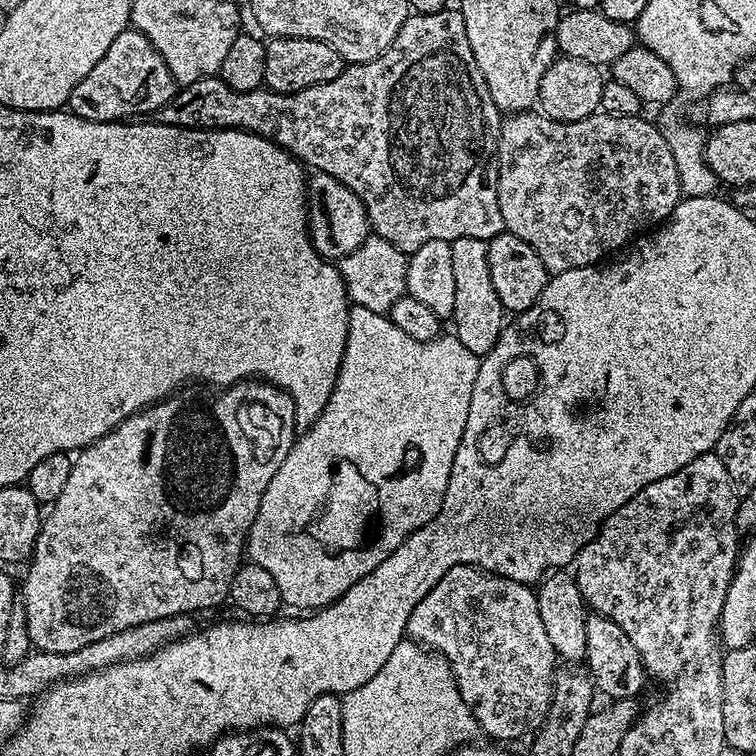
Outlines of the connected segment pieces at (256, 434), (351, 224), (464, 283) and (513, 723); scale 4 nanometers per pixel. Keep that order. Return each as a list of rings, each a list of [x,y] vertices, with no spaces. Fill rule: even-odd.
[[[241,382],[225,387],[221,392],[224,393],[209,408],[200,408],[198,401],[191,400],[188,396],[180,396],[181,394],[157,400],[123,420],[119,426],[95,440],[93,444],[79,449],[78,455],[72,461],[70,479],[66,481],[66,487],[50,505],[49,512],[52,513],[49,516],[47,513],[46,519],[41,523],[36,546],[30,557],[32,565],[24,576],[24,588],[22,584],[22,603],[26,610],[33,649],[56,658],[66,655],[67,652],[79,654],[87,644],[110,638],[130,626],[154,622],[158,618],[197,614],[196,612],[204,612],[207,608],[216,608],[228,600],[228,587],[245,555],[248,531],[256,521],[262,494],[266,494],[270,478],[278,474],[278,466],[286,462],[286,454],[290,454],[292,445],[296,443],[298,425],[296,404],[292,401],[292,396],[275,384]]]
[[[313,171],[306,180],[306,199],[308,201],[308,237],[312,239],[312,245],[318,255],[328,262],[339,262],[344,256],[358,251],[363,242],[370,235],[368,215],[358,198],[338,178],[330,178],[330,174]]]
[[[458,238],[451,241],[450,262],[454,265],[454,310],[450,317],[454,334],[466,346],[466,350],[483,358],[496,345],[506,323],[506,313],[502,302],[498,302],[498,293],[494,291],[494,282],[490,278],[490,262],[488,261],[488,241],[478,238]]]
[[[459,564],[450,570],[446,570],[446,574],[434,586],[434,590],[430,590],[430,594],[426,594],[426,598],[422,598],[422,602],[418,602],[418,606],[414,606],[414,614],[410,614],[408,619],[407,635],[416,643],[424,645],[425,648],[440,653],[447,660],[448,665],[452,667],[452,673],[456,679],[458,690],[462,694],[462,698],[466,702],[466,706],[474,714],[477,727],[493,736],[493,741],[508,742],[504,740],[520,740],[523,736],[531,737],[540,731],[540,727],[544,724],[544,719],[548,717],[548,711],[552,705],[552,685],[556,683],[558,675],[558,657],[554,646],[550,646],[550,637],[546,635],[546,626],[542,626],[542,614],[538,614],[538,598],[535,591],[529,585],[518,584],[513,580],[507,580],[504,576],[495,576],[492,572],[484,572],[481,568],[471,564]]]

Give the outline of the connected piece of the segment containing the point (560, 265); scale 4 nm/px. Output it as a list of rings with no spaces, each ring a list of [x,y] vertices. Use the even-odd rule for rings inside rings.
[[[539,110],[514,112],[503,117],[498,146],[496,147],[498,206],[502,210],[502,222],[507,231],[513,232],[518,238],[522,238],[522,242],[526,242],[526,246],[531,246],[535,250],[538,258],[542,258],[542,266],[546,266],[549,274],[599,265],[605,258],[619,253],[625,246],[631,245],[637,237],[647,233],[653,226],[667,221],[677,204],[680,203],[682,193],[680,179],[678,178],[678,166],[674,166],[674,154],[670,154],[670,146],[666,142],[664,132],[661,129],[656,129],[650,121],[644,119],[640,116],[610,118],[603,114],[597,114],[582,118],[578,122],[558,122],[550,119],[549,116],[544,115]]]

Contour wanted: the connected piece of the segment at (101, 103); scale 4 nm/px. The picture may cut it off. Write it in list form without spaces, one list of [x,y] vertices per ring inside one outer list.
[[[125,28],[114,42],[110,42],[110,50],[102,54],[102,62],[82,78],[70,94],[67,107],[75,116],[90,122],[124,122],[129,118],[144,118],[147,114],[155,114],[170,98],[176,95],[178,85],[170,74],[166,62],[162,62],[162,54],[154,50],[152,43],[135,28]]]

